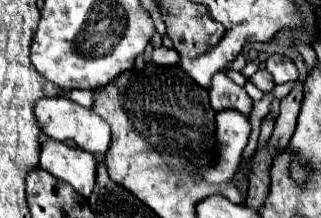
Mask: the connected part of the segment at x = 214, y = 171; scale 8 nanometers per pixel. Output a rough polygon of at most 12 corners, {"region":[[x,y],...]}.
{"region":[[237,110],[217,112],[219,160],[201,170],[209,184],[231,180],[251,124]]}

